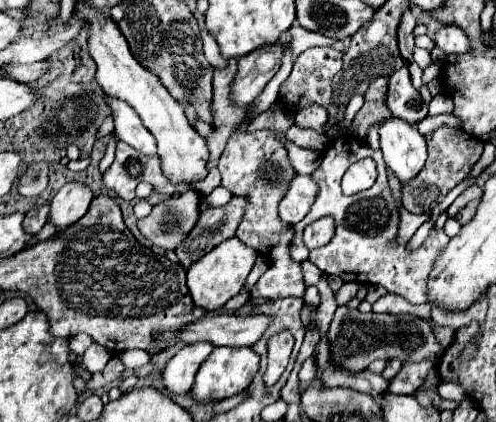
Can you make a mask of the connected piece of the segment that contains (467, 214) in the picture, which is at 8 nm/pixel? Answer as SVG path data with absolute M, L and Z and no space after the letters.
M470 201L470 203L456 215L456 219L458 219L462 225L466 225L466 223L474 217L474 213L476 213L476 209L478 209L478 203L480 203L480 201Z

